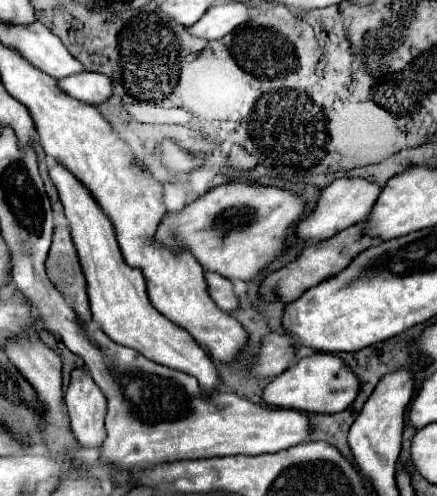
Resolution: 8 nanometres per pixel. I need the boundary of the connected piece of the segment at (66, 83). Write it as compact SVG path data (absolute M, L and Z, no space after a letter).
M76 73L60 79L58 87L64 89L68 95L90 105L100 105L108 101L114 93L112 79L102 73Z

